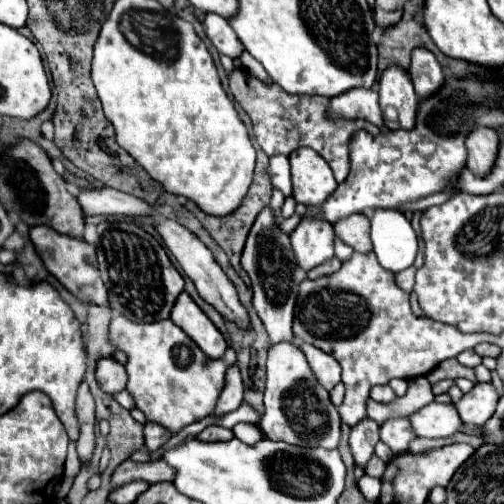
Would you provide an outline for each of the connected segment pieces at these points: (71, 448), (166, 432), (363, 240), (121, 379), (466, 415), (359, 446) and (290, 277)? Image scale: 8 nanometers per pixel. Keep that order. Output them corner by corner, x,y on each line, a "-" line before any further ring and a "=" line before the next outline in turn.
69,440
68,452
64,464
64,476
75,478
81,468
81,463
76,452
76,442
=
148,421
144,427
144,443
146,443
148,451
158,451
170,437
172,437
172,431
158,423
=
362,213
358,215
350,215
346,219
340,219
338,223
334,223
334,231
336,235
350,247
354,247
360,253
368,253
372,251
372,243
370,243
370,219
=
112,357
98,361
96,381
102,387
102,391
106,391
106,393
110,393
110,395
120,393
122,389
126,389
126,371
124,371
124,365
114,361
=
476,383
458,403
458,413
466,425
484,425
496,411
498,391
494,383
=
370,417
362,419
362,423
356,423
352,427
352,433
350,433
350,449
352,449
354,461
360,467
366,467
368,459
374,453
374,445
380,439
378,437
378,429
380,429
380,425
376,421
372,421
=
264,207
256,221
254,227
250,229
250,235
246,239
246,247
240,257
242,269
248,273
252,281
252,291
254,291
254,309
258,317
262,319
270,341
280,343
280,341
292,341
292,319
294,319
294,303
298,295
300,283
306,279
306,271
294,263
294,251
290,247
290,235
286,235
278,223
276,215
270,207

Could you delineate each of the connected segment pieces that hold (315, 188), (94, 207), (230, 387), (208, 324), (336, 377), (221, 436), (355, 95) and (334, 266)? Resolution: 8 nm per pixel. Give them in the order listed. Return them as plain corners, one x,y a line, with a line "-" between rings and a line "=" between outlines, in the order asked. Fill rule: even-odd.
300,147
290,153
292,195
306,207
322,205
338,187
330,165
314,149
=
80,187
78,191
78,203
84,211
84,215
146,215
148,205
128,193
122,193
118,189
102,187
102,189
88,189
=
230,365
230,369
226,371
226,385
220,393
214,413
224,415
224,413
238,409
242,405
242,393
244,393
244,387
242,387
242,377
238,371
238,365
=
184,291
172,309
170,317
210,359
220,359
228,349
224,335
216,329
216,325
206,317
206,313
192,301
192,297
=
300,343
316,379
330,391
338,381
340,381
340,365
338,361
328,355
328,353
322,353
322,349
314,347
314,345
308,345
308,343
=
210,425
202,433
198,433
200,441
228,441
232,437
234,437
232,429
224,429
224,427
218,427
218,425
=
358,87
354,91
346,91
334,99
330,99
328,113
332,117
346,119
368,119
370,123
382,127
382,111
378,105
378,91
=
336,257
330,259
330,261
326,261
326,263
320,263
318,267
314,267
314,269
308,271
308,279
318,279
318,277
324,277
324,275
330,275
330,273
338,271
340,265
342,265
342,263
340,263

